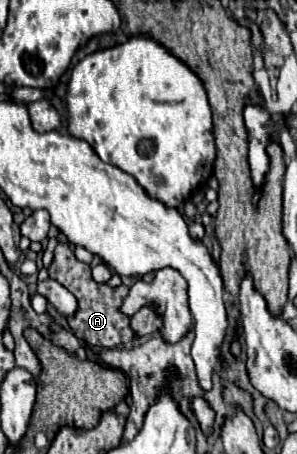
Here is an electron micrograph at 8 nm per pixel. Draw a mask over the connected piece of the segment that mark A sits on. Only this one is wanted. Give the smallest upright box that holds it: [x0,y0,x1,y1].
[48,243,134,347]

